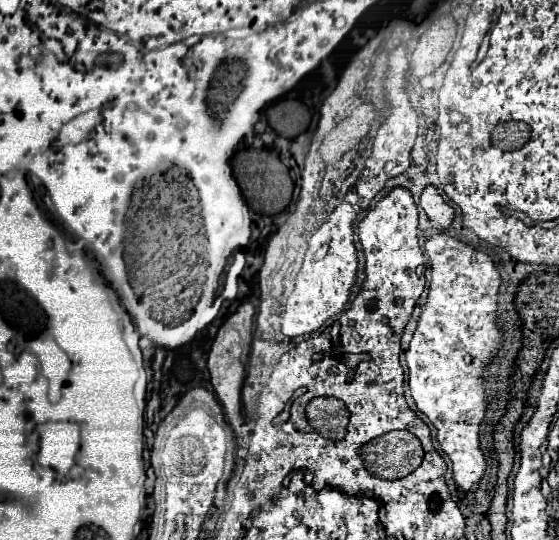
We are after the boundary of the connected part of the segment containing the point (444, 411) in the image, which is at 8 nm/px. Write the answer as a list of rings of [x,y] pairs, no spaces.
[[[438,233],[430,237],[424,249],[430,261],[432,281],[430,281],[428,301],[424,305],[418,327],[406,351],[408,386],[418,411],[424,413],[436,427],[436,439],[442,451],[452,461],[456,485],[468,491],[472,489],[472,485],[480,481],[486,465],[480,451],[480,441],[478,441],[478,427],[486,413],[480,375],[484,365],[492,359],[494,351],[500,347],[500,331],[496,327],[496,295],[500,287],[500,273],[496,271],[494,261],[486,253],[476,251],[474,247],[458,239],[452,239],[446,233]]]

